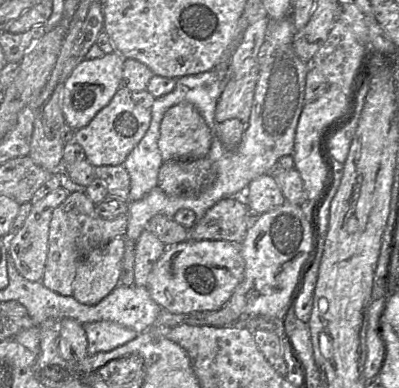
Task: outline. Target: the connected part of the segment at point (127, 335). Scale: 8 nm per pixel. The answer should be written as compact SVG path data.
M99 321L84 324L87 337L87 353L94 355L109 352L124 345L138 336L138 332L114 322Z

